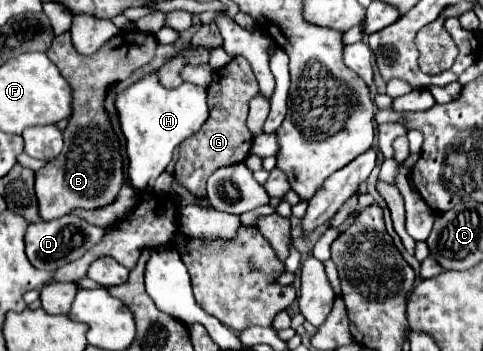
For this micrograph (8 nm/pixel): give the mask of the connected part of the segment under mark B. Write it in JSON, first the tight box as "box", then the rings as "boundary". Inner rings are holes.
{"box":[35,31,157,221],"boundary":[[[125,31],[115,35],[113,39],[109,39],[105,45],[101,45],[93,55],[81,55],[71,41],[71,33],[63,33],[57,35],[47,51],[47,57],[57,65],[57,69],[61,71],[61,75],[67,79],[71,93],[73,93],[73,113],[69,117],[69,123],[63,131],[63,151],[59,153],[57,159],[49,161],[43,169],[35,171],[35,195],[39,201],[39,215],[45,221],[57,219],[67,215],[71,209],[75,207],[83,207],[83,209],[97,209],[103,205],[113,203],[113,199],[117,197],[121,183],[123,183],[123,171],[121,171],[121,153],[119,153],[119,137],[113,133],[109,117],[103,109],[105,97],[107,97],[107,89],[113,83],[119,83],[123,79],[127,79],[135,69],[147,65],[153,59],[153,53],[157,49],[157,39],[151,33],[143,33],[143,31]]]}

